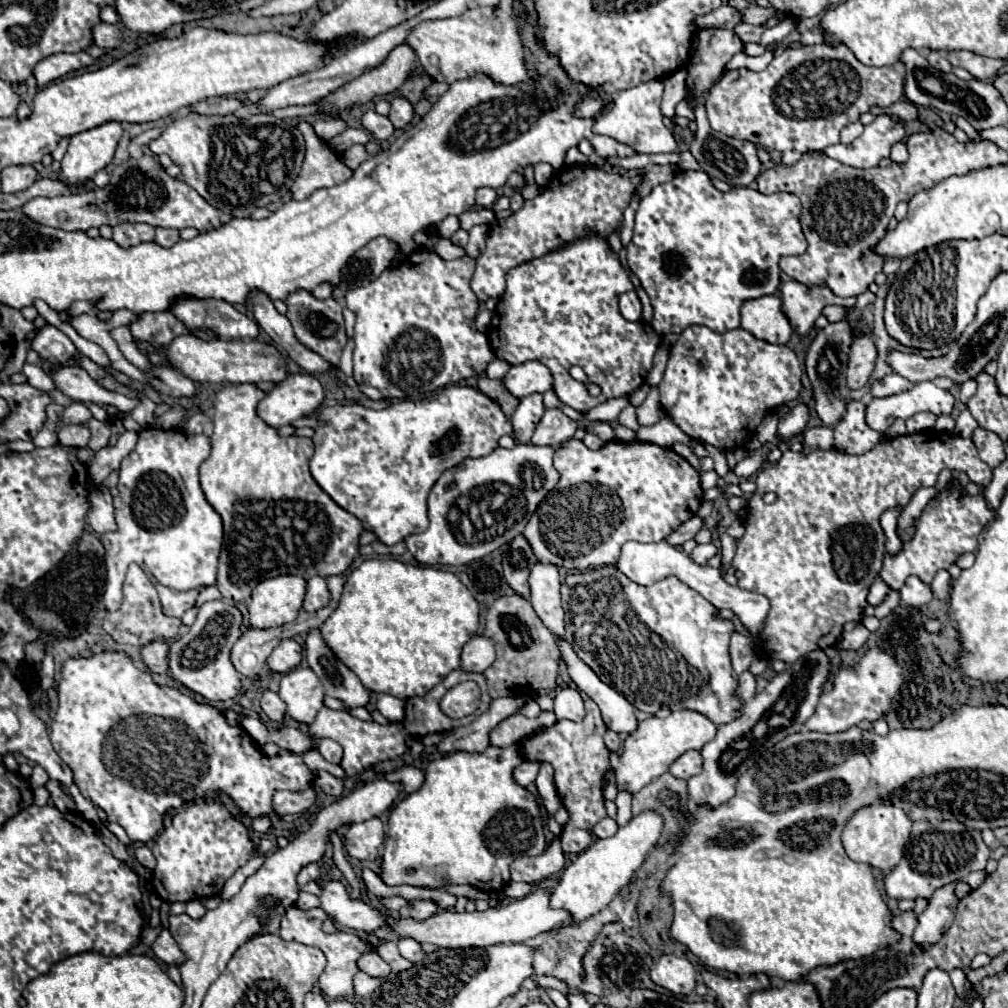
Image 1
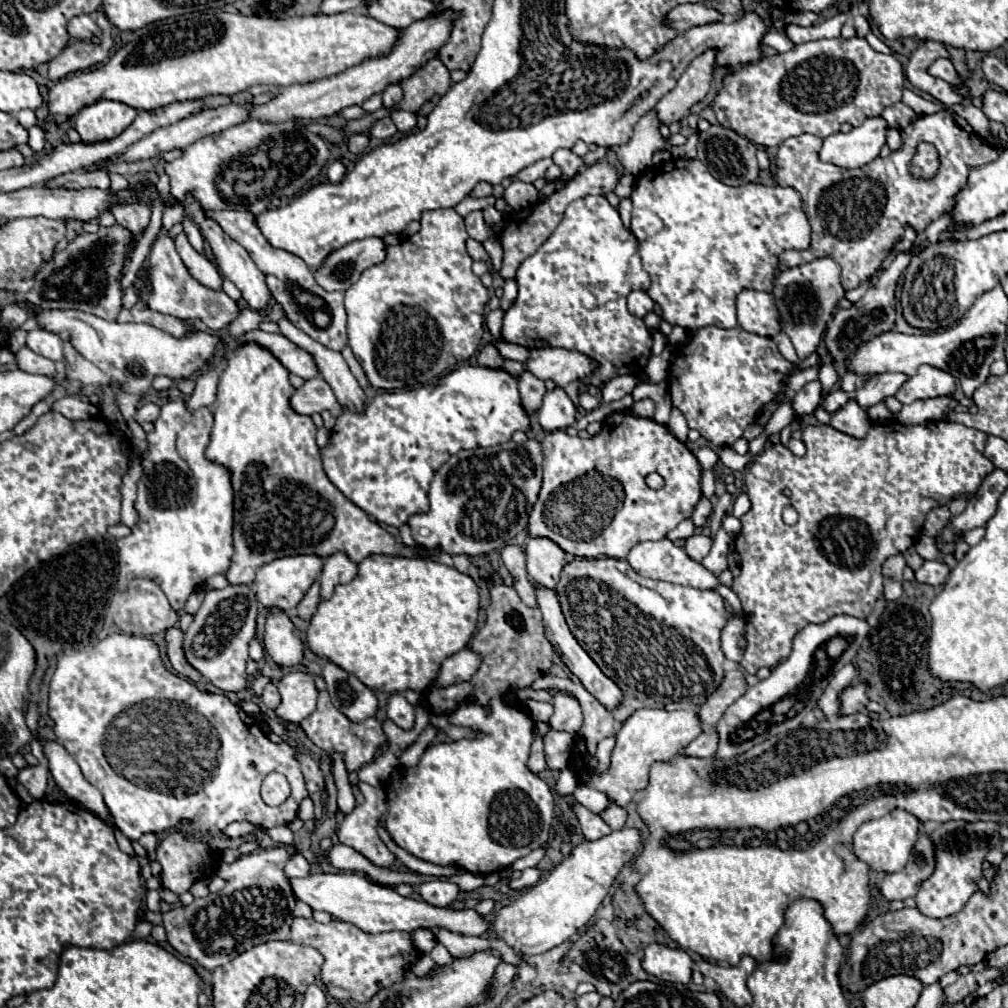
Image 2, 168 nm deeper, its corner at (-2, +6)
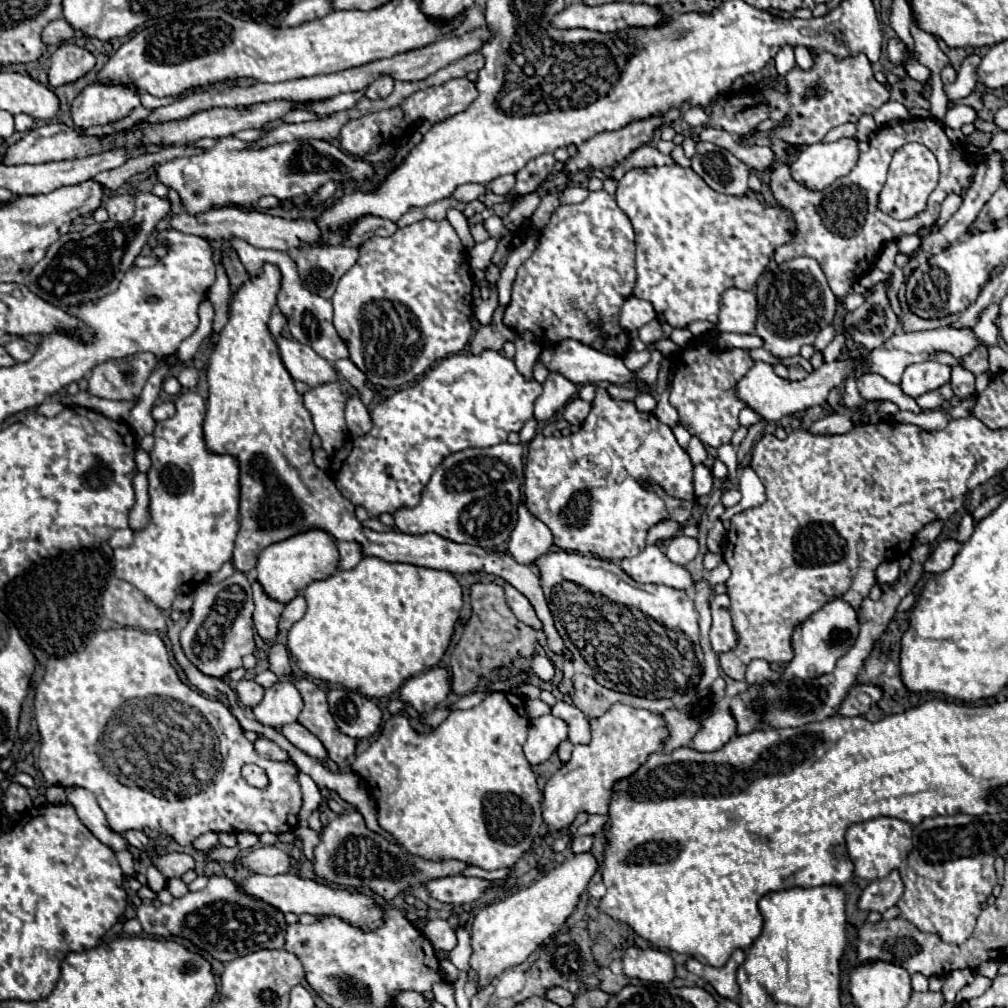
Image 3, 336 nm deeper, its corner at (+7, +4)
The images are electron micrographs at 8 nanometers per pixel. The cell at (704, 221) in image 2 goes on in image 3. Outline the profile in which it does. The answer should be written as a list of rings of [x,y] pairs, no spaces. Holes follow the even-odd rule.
[[[666,165],[648,169],[630,169],[618,183],[618,207],[628,215],[636,235],[636,287],[634,297],[654,305],[660,323],[688,327],[692,321],[718,323],[722,293],[730,287],[752,291],[758,277],[770,263],[776,247],[790,243],[796,223],[786,207],[766,205],[754,193],[742,197],[722,195],[710,189],[690,167]]]

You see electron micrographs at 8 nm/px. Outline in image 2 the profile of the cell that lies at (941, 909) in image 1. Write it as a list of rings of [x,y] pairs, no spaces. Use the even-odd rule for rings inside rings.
[[[947,821],[941,823],[935,831],[929,833],[933,847],[935,847],[935,871],[929,879],[921,883],[919,893],[915,895],[917,909],[927,917],[949,917],[957,915],[969,897],[979,891],[977,881],[983,875],[983,863],[987,851],[1001,843],[1003,837],[999,835],[999,823],[993,821]]]

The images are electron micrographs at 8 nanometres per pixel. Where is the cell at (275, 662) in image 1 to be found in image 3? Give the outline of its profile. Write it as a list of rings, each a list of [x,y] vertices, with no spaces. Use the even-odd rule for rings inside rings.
[[[252,583],[252,589],[254,589],[254,627],[256,627],[256,633],[260,635],[262,641],[270,643],[276,639],[278,635],[278,619],[282,615],[282,609],[284,605],[266,597],[260,583]]]

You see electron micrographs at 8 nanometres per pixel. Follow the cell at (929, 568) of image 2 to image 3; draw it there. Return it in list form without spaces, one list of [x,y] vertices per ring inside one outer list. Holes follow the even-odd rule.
[[[946,539],[942,543],[936,545],[936,549],[930,553],[928,561],[924,563],[924,571],[926,573],[942,573],[952,565],[954,555],[960,551],[960,543],[954,539]]]

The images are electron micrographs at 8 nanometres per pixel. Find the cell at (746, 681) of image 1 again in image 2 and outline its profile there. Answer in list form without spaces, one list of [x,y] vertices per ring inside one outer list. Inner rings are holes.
[[[727,671],[721,685],[705,699],[705,703],[701,703],[697,707],[697,717],[701,721],[703,729],[711,729],[715,727],[715,723],[721,719],[721,715],[725,713],[725,709],[737,699],[741,697],[741,693],[745,693],[747,689],[747,681],[743,677],[743,671]]]

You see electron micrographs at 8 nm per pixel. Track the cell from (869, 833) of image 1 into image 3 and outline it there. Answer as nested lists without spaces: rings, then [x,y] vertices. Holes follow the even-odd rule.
[[[876,817],[864,823],[856,823],[846,831],[846,847],[858,877],[868,881],[882,879],[890,875],[892,869],[898,869],[912,851],[912,825],[892,817]]]

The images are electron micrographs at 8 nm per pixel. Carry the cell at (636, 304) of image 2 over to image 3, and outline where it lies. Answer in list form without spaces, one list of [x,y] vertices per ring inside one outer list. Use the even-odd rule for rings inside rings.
[[[628,297],[622,305],[622,311],[620,311],[620,325],[626,329],[626,331],[634,331],[634,329],[640,329],[642,325],[646,325],[648,321],[652,321],[656,317],[654,313],[654,307],[652,303],[644,301],[644,299],[638,299],[638,297]]]

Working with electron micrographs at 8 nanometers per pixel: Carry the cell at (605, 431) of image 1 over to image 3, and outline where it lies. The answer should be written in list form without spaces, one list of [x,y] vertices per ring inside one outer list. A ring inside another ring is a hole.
[[[550,373],[546,383],[544,383],[542,395],[534,403],[534,417],[536,417],[536,421],[552,419],[562,407],[566,407],[566,403],[576,393],[578,393],[578,385],[570,383],[568,379],[564,379],[558,373]]]

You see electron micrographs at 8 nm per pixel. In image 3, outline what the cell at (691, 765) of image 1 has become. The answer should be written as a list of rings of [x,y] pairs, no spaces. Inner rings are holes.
[[[718,711],[702,723],[702,727],[694,735],[690,747],[694,751],[702,751],[702,753],[718,751],[724,743],[728,743],[732,739],[734,729],[736,729],[734,717],[728,711]]]

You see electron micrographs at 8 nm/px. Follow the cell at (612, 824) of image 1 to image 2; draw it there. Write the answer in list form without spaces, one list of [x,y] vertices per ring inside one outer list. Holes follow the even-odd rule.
[[[575,803],[575,805],[573,805],[573,811],[575,811],[577,819],[579,819],[583,837],[585,837],[587,841],[595,841],[595,839],[601,839],[601,837],[605,837],[605,835],[611,833],[611,827],[609,827],[599,815],[591,813],[591,811],[583,807],[583,805]]]

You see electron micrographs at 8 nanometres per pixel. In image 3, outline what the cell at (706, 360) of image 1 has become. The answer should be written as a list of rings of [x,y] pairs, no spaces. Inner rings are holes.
[[[698,343],[698,347],[684,349],[672,363],[674,379],[670,389],[670,405],[680,415],[680,425],[684,425],[694,437],[698,437],[706,447],[718,449],[732,441],[734,431],[740,427],[738,413],[744,403],[732,395],[732,383],[752,369],[754,359],[748,349],[718,349],[712,343]]]

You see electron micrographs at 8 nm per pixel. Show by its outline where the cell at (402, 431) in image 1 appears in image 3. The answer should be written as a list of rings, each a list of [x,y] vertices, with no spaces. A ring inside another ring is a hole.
[[[482,351],[480,355],[452,355],[428,369],[416,385],[396,391],[374,405],[370,411],[372,429],[366,435],[350,437],[330,459],[328,473],[336,489],[354,507],[364,507],[372,519],[378,519],[382,513],[394,515],[402,507],[416,507],[426,483],[444,457],[468,447],[492,447],[504,443],[510,431],[520,431],[524,423],[532,419],[534,401],[540,393],[540,383],[526,381],[518,373],[514,361],[496,351]]]

